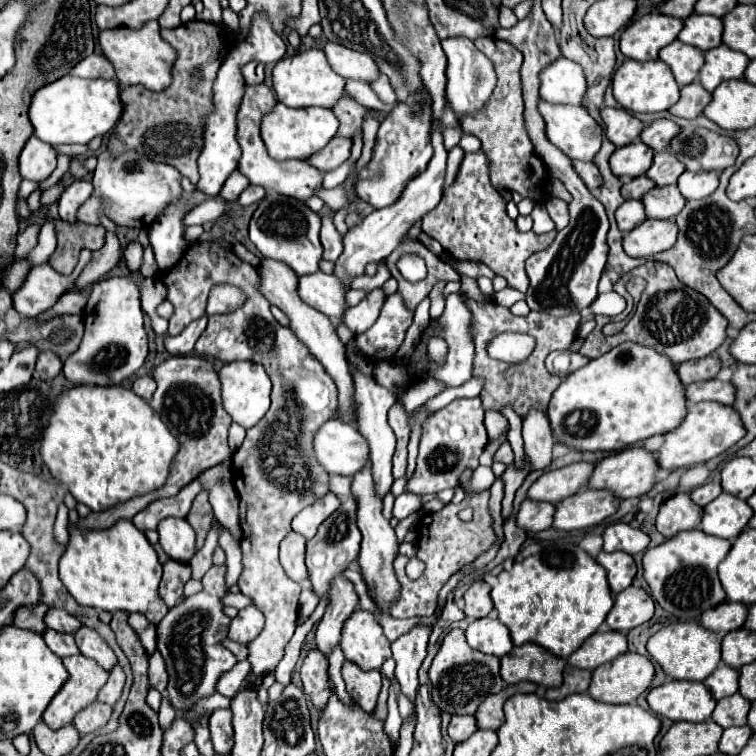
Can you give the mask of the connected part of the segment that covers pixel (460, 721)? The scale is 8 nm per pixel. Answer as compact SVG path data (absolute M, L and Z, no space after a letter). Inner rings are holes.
M453 715L447 727L447 733L453 739L453 743L461 743L469 739L473 731L477 731L477 727L475 727L475 717L471 715Z

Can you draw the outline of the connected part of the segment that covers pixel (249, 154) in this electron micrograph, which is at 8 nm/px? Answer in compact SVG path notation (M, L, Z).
M265 83L259 85L245 85L245 95L241 99L239 105L239 113L237 113L237 141L241 145L241 159L239 159L239 171L249 179L251 185L261 185L267 191L275 191L279 195L287 195L287 197L295 197L295 199L309 199L315 191L315 187L321 185L321 171L317 171L315 167L307 165L305 161L297 161L297 159L287 159L287 161L275 161L267 155L267 149L261 141L259 135L259 123L261 123L261 115L265 115L267 111L271 111L271 107L277 103L275 93L271 87L267 87Z

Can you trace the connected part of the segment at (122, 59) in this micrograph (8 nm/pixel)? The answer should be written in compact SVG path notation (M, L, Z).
M147 21L139 29L103 29L99 31L99 45L103 55L115 67L115 77L121 85L143 85L151 91L163 91L171 83L171 65L175 61L175 51L161 39L157 21Z

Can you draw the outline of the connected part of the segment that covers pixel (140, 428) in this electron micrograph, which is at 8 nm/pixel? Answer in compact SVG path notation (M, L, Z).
M75 385L69 391L65 389L55 399L49 425L43 431L39 453L51 475L59 479L79 503L91 507L91 511L103 511L135 495L159 489L169 475L169 465L177 449L179 441L171 435L159 413L153 411L151 405L131 389L123 389L121 385Z

